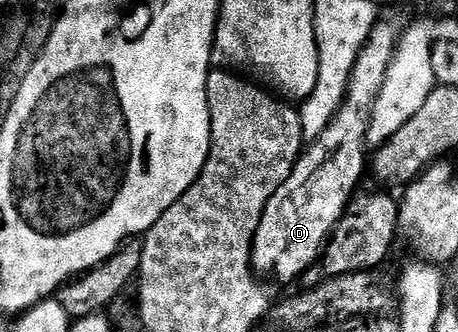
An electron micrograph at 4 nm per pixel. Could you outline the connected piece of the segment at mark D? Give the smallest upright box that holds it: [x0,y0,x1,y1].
[253,20,399,281]

